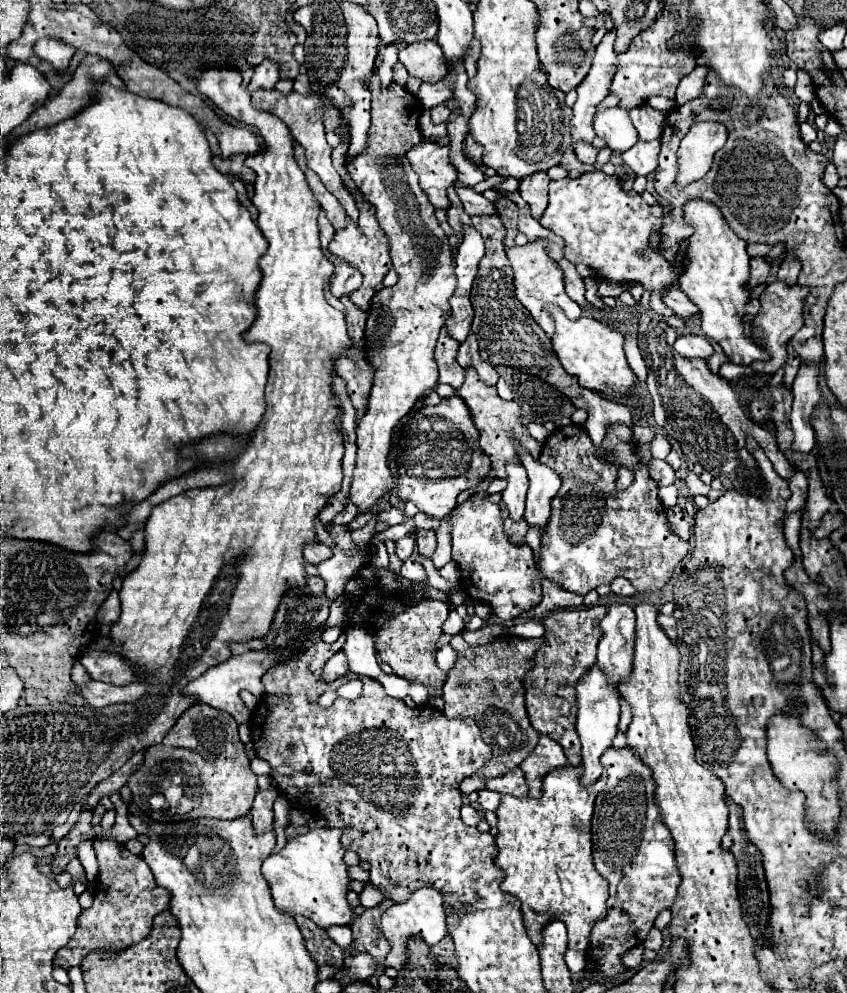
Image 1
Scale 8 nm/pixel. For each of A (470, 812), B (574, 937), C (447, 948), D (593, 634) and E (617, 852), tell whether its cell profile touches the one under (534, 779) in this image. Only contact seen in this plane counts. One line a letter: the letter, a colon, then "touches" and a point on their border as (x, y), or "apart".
A: apart
B: touches (542, 781)
C: apart
D: touches (559, 745)
E: apart

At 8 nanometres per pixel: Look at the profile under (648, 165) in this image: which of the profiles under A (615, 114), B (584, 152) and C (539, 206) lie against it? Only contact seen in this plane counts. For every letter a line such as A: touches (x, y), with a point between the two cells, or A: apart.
A: touches (630, 147)
B: apart
C: apart

